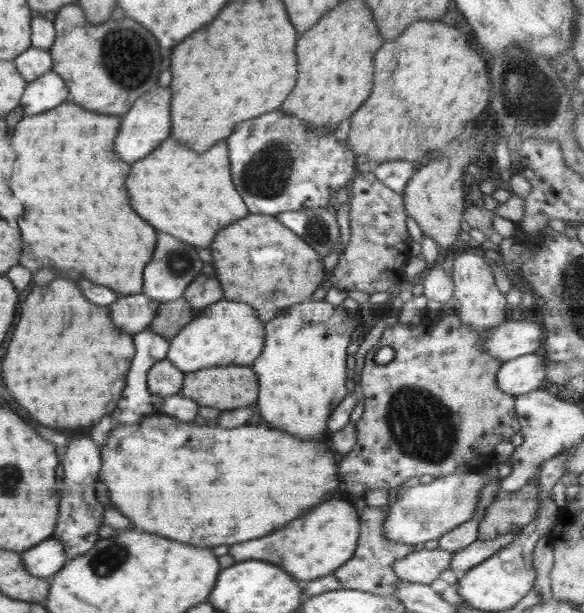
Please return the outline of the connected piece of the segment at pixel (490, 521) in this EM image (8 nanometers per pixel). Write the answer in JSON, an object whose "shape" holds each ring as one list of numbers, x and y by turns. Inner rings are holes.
{"shape":[[533,483,519,491,499,490,478,525,477,540,492,540,515,528,521,531,537,516,537,510,538,491]]}

